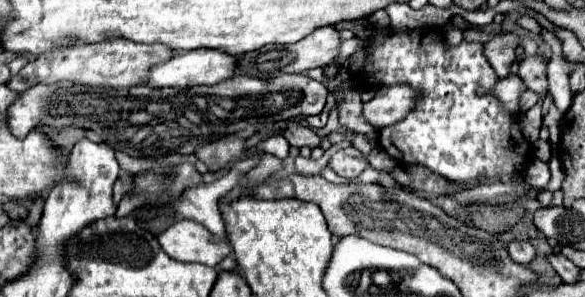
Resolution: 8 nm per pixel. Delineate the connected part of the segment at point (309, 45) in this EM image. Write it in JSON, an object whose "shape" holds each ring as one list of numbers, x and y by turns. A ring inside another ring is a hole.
{"shape":[[319,27,293,45,273,45,273,47,263,47,259,51,249,51,245,55,239,55,235,75,273,79,273,77,285,75,285,73,303,73,303,71,313,69,313,67,325,67,337,57,339,43,341,41,339,41,335,27]]}

